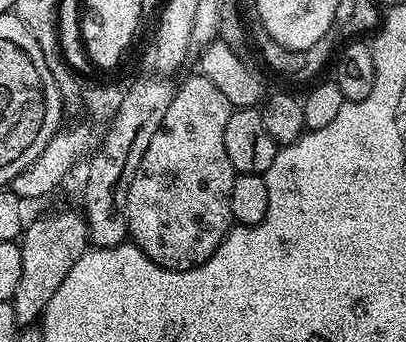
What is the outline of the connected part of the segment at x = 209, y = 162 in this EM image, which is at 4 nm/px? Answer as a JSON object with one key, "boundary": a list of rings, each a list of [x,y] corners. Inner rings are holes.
{"boundary":[[[194,73],[183,84],[180,82],[176,86],[173,101],[169,105],[169,109],[165,109],[165,121],[161,121],[161,129],[157,129],[157,133],[153,133],[153,141],[149,141],[149,149],[145,149],[145,157],[141,157],[141,165],[133,177],[133,185],[129,185],[129,197],[127,198],[127,233],[130,242],[134,243],[136,247],[140,247],[152,263],[174,271],[184,271],[190,267],[196,267],[197,264],[205,262],[223,244],[223,238],[231,230],[233,220],[229,209],[229,197],[233,193],[233,181],[237,172],[229,161],[229,153],[225,153],[225,124],[229,122],[232,110],[232,105],[225,99],[221,90],[200,73]]]}

